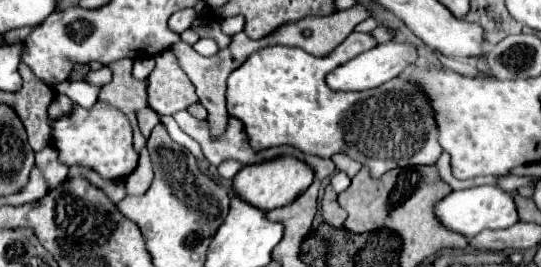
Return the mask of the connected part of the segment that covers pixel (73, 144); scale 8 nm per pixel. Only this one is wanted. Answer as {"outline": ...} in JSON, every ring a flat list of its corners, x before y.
{"outline":[[97,100,93,108,81,108,73,102,71,114,61,118,49,118,51,126,51,144,57,150,57,158,65,166,85,166,95,170,105,180,127,178,139,162,139,154,133,148,133,132,127,116,115,106,107,106,107,102]]}

